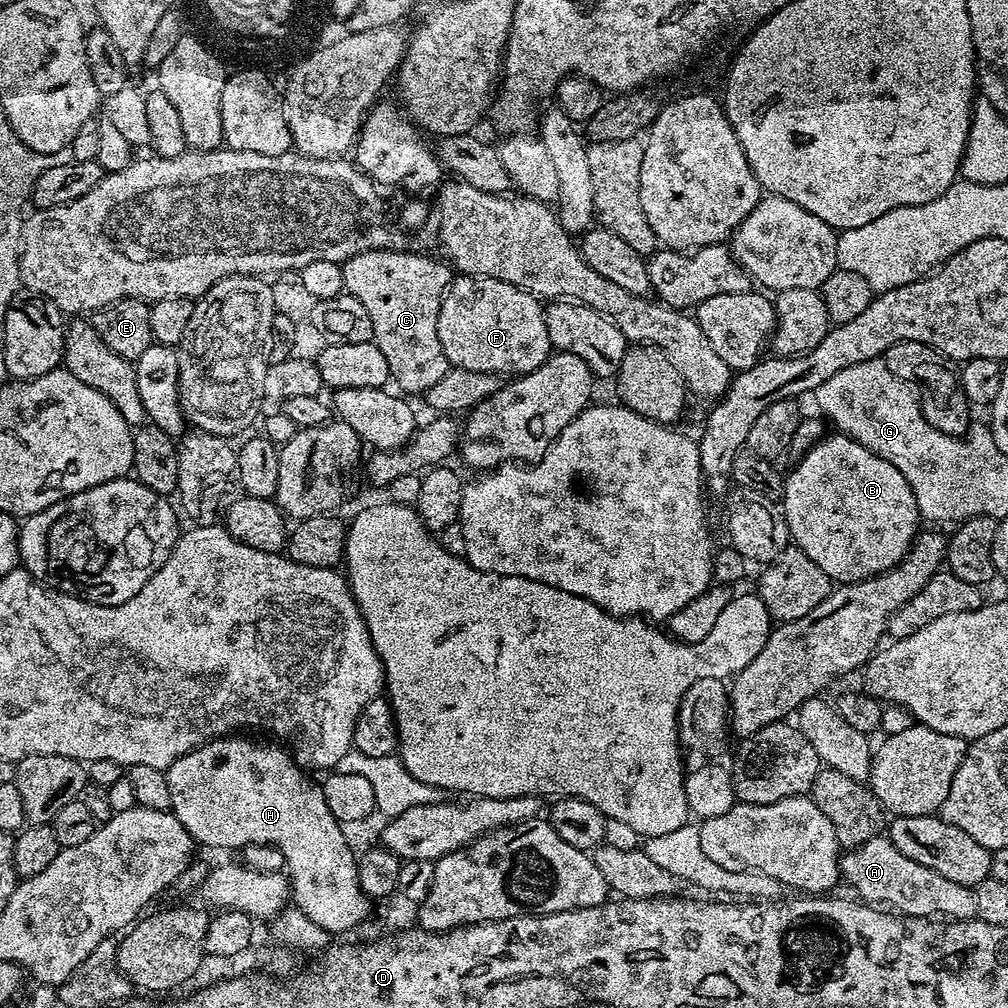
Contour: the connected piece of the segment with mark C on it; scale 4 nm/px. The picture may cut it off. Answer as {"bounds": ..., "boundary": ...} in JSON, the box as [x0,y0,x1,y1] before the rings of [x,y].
{"bounds":[343,246,454,394],"boundary":[[[387,246],[372,249],[344,262],[343,291],[358,298],[358,302],[366,306],[372,323],[372,340],[386,358],[391,383],[393,385],[396,383],[395,387],[404,394],[409,394],[408,392],[426,394],[430,386],[436,385],[442,374],[446,374],[450,367],[446,350],[442,350],[442,342],[438,342],[438,310],[442,306],[442,298],[449,284],[454,279],[454,272],[443,259],[435,260],[434,257],[423,256],[420,252],[395,252],[393,248]]]}

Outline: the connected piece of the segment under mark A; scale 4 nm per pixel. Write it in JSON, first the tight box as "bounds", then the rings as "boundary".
{"bounds":[840,834,978,921],"boundary":[[[884,834],[870,838],[870,842],[859,844],[857,848],[847,849],[840,858],[840,875],[861,901],[905,916],[947,918],[949,921],[976,919],[978,906],[971,888],[958,886],[958,882],[950,882],[950,878],[942,878],[942,874],[914,862],[914,858],[906,858]]]}

